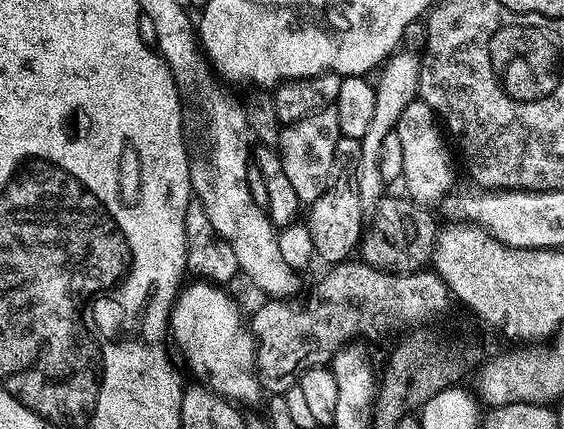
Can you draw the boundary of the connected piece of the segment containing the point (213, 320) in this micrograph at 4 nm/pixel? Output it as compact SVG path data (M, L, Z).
M192 281L181 290L172 307L170 335L180 342L188 363L196 371L205 371L207 386L229 401L252 399L258 391L256 344L251 330L240 320L236 303L223 286L207 281Z

